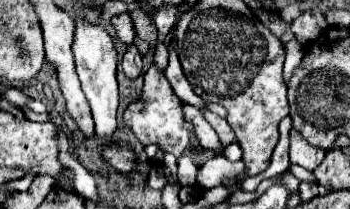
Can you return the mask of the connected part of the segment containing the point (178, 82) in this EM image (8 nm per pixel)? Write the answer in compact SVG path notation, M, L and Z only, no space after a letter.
M174 47L170 49L170 63L168 63L168 67L166 67L166 79L170 81L174 93L176 93L182 101L186 101L186 103L190 103L190 105L194 105L194 107L204 107L204 105L206 105L206 103L192 91L192 87L188 85L184 73L182 73L182 67L180 67L180 61L178 61L178 55L176 55L176 49L174 49Z

